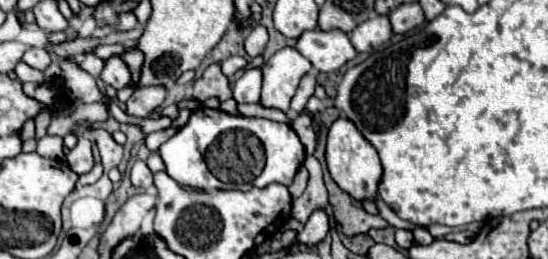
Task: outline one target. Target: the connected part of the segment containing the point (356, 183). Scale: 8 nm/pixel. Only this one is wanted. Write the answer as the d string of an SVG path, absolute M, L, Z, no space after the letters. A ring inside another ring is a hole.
M339 117L337 121L331 123L331 127L327 131L325 161L327 161L333 181L345 193L355 197L357 201L363 201L363 199L373 201L377 197L377 185L379 185L381 173L383 173L381 163L379 163L379 155L377 155L375 147L371 147L371 143L367 143L367 139L363 139L363 135L359 135L359 129L355 127L355 123L351 123L351 119Z

